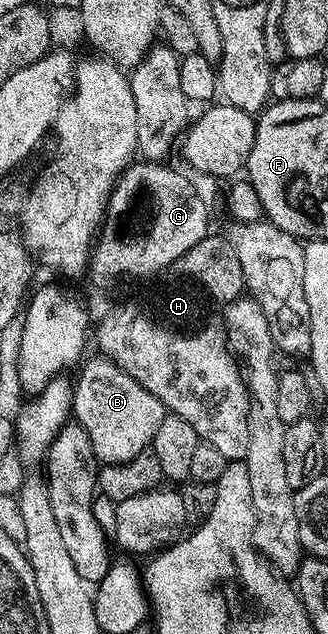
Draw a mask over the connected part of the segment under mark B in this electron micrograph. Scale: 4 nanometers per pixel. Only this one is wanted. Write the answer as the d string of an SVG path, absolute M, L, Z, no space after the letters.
M97 358L86 359L77 372L82 387L94 387L94 391L90 391L86 399L78 399L78 393L72 389L71 414L88 433L99 464L123 463L153 444L156 429L168 412L156 396L140 385L140 381L128 377L128 373L121 371L111 359Z

